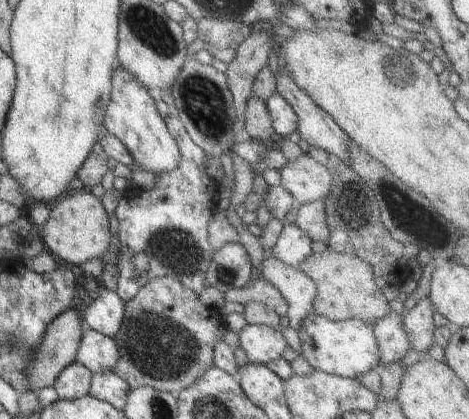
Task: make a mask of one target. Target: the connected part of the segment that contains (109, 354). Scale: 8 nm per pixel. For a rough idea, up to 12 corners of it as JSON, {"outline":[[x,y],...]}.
{"outline":[[81,325],[75,361],[110,372],[121,357],[114,338]]}

